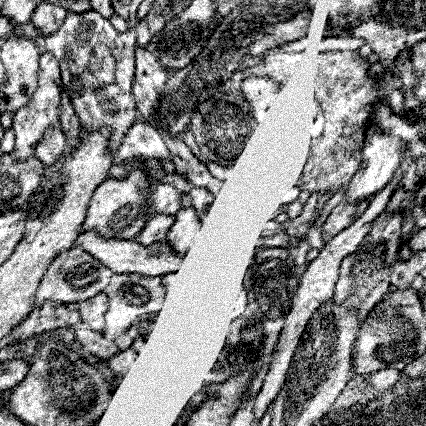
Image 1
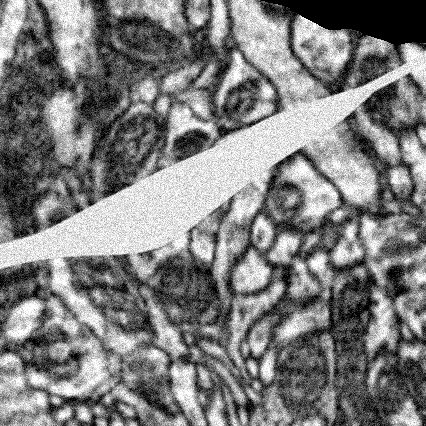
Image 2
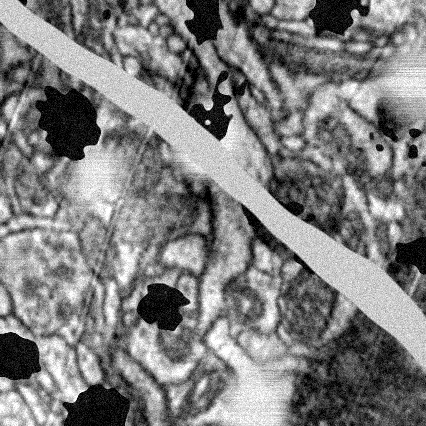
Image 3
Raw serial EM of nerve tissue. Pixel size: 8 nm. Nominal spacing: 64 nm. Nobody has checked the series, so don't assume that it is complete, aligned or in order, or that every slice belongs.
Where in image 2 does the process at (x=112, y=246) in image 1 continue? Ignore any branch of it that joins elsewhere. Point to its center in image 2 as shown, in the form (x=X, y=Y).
(x=232, y=237)

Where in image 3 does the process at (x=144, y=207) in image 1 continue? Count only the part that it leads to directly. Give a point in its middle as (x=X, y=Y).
(x=165, y=343)

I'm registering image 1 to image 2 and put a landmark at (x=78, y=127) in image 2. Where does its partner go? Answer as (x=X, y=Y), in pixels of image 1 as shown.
(x=234, y=412)

